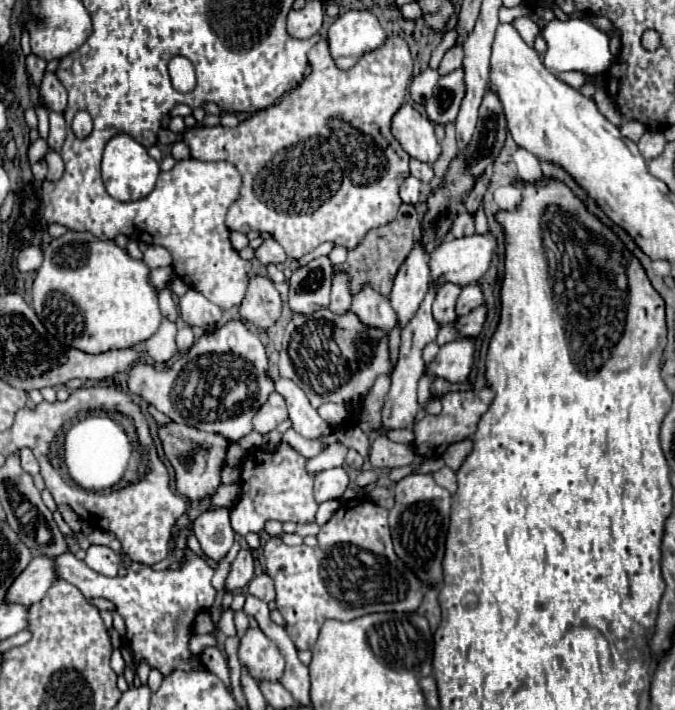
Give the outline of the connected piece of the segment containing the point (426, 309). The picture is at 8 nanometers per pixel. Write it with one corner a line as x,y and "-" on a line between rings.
430,286
424,302
420,304
420,310
416,312
416,316
408,322
408,326
402,330
402,344
400,344
400,358
398,364
394,368
394,372
390,374
392,384
390,384
390,392
386,396
386,404
382,410
382,426
386,430
390,428
408,428
414,422
416,410
418,410
418,402
416,402
416,384
420,380
420,376
424,374
424,360
422,360
422,348
436,340
438,334
438,324
432,316
432,302
436,296
436,286

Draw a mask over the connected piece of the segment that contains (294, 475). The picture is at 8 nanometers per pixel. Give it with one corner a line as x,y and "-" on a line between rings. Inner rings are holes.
280,444
272,454
252,450
242,464
242,496
230,510
234,532
246,536
248,532
262,532
266,520
278,522
314,522
318,504
312,496
314,474
304,470
306,458
292,450
288,444

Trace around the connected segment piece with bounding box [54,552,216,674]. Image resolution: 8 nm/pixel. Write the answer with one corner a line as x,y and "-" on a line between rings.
70,552
58,556
54,566
58,568
58,578
78,586
86,598
108,598
116,604
116,610
126,622
126,640
136,660
144,658
162,674
170,674
174,668
192,670
202,666
198,656
190,656
188,640
192,636
192,622
196,614
210,608
216,598
216,590
210,584
214,570
206,564
206,560
196,554
188,554
184,568
162,572
154,572
150,566
132,562
124,578
106,578
96,574

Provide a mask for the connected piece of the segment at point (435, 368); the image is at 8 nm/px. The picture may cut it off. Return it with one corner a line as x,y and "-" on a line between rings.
470,338
448,342
426,366
426,374
444,378
448,382
464,382
472,370
472,356
474,356
474,342

